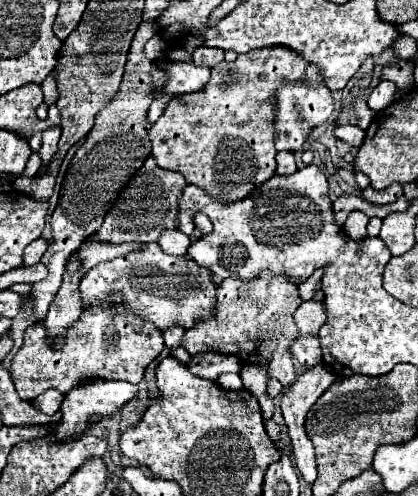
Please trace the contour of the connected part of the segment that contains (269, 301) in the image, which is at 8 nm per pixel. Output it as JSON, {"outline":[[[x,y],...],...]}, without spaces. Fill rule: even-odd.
{"outline":[[[262,273],[256,281],[236,281],[236,277],[230,277],[220,283],[216,295],[218,303],[214,317],[200,321],[194,329],[186,331],[182,347],[186,347],[190,355],[198,355],[214,347],[226,355],[238,355],[242,361],[264,365],[268,375],[276,377],[282,385],[294,383],[298,375],[292,363],[292,353],[288,353],[288,345],[292,337],[296,337],[296,323],[292,315],[302,303],[298,287],[284,277],[270,277],[270,273]]]}

